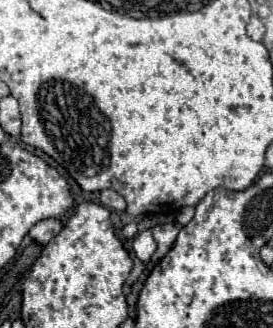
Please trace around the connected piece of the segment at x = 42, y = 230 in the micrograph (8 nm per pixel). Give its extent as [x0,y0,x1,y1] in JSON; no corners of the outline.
[29,218,63,246]

